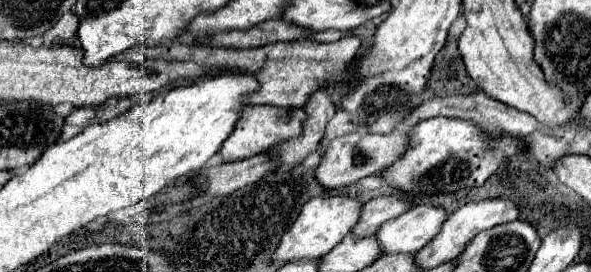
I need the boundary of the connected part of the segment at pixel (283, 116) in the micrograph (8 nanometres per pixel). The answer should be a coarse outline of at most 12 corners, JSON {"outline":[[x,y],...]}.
{"outline":[[245,106],[219,156],[235,162],[301,134],[301,108]]}

